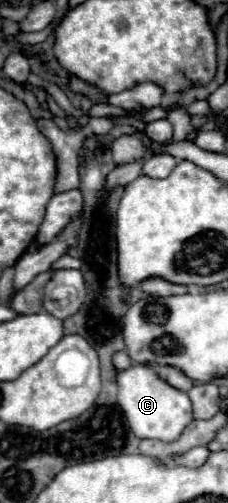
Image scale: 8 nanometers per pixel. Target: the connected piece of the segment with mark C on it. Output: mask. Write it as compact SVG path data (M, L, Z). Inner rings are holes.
M133 363L127 369L117 371L117 387L119 405L127 417L127 423L131 431L141 439L175 441L175 437L179 437L179 433L193 421L191 401L187 393L159 379L157 369L151 363Z

